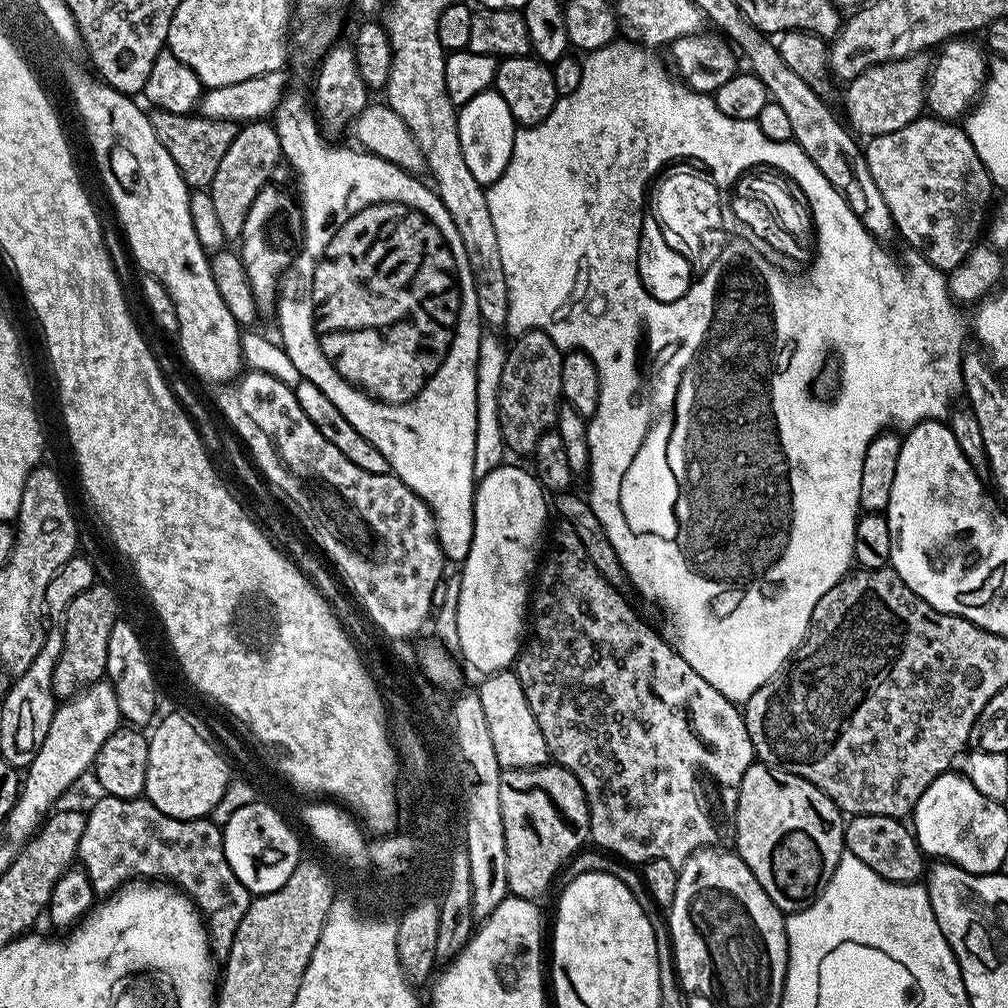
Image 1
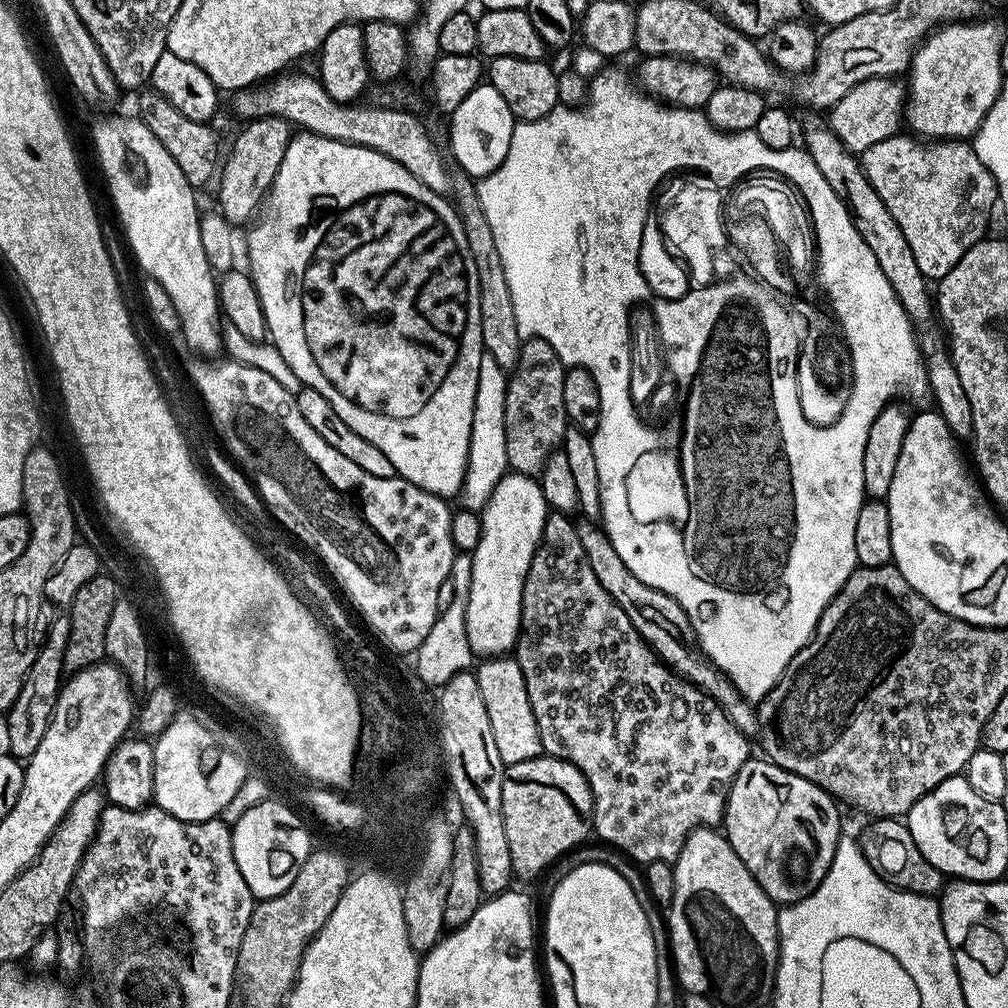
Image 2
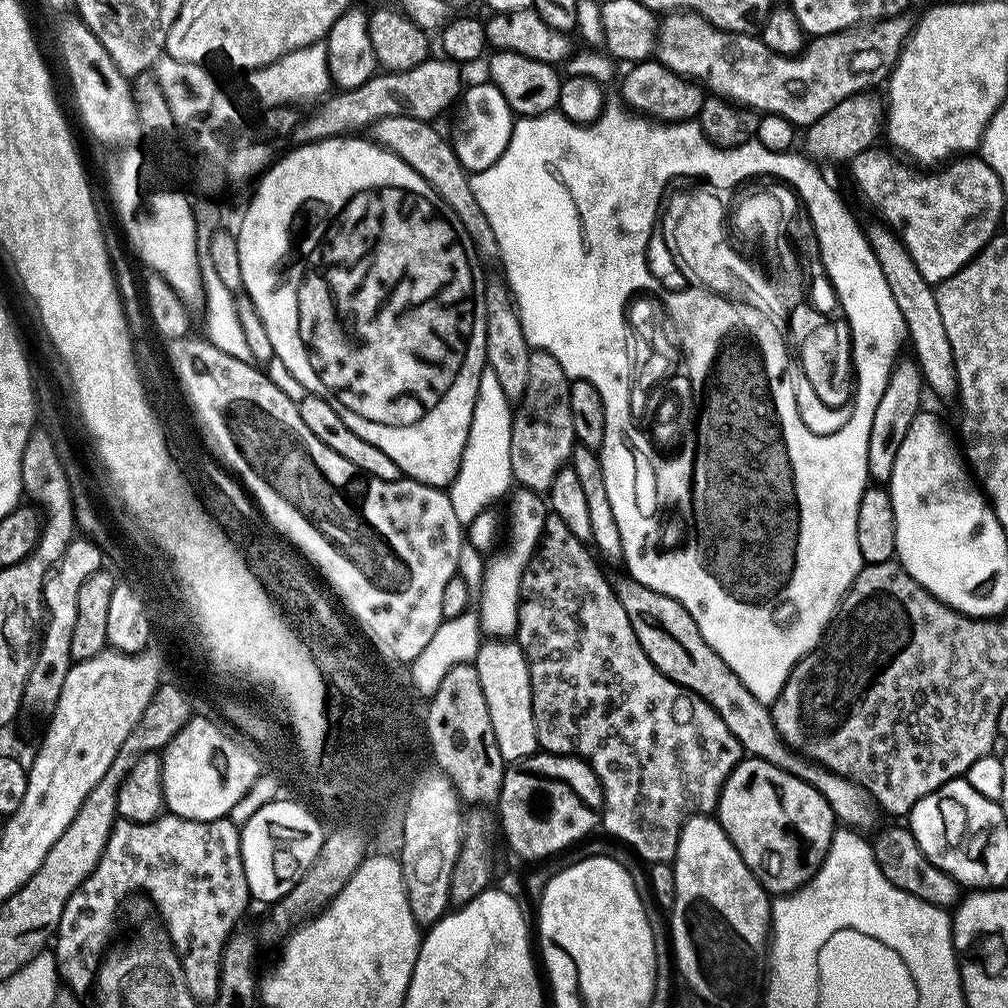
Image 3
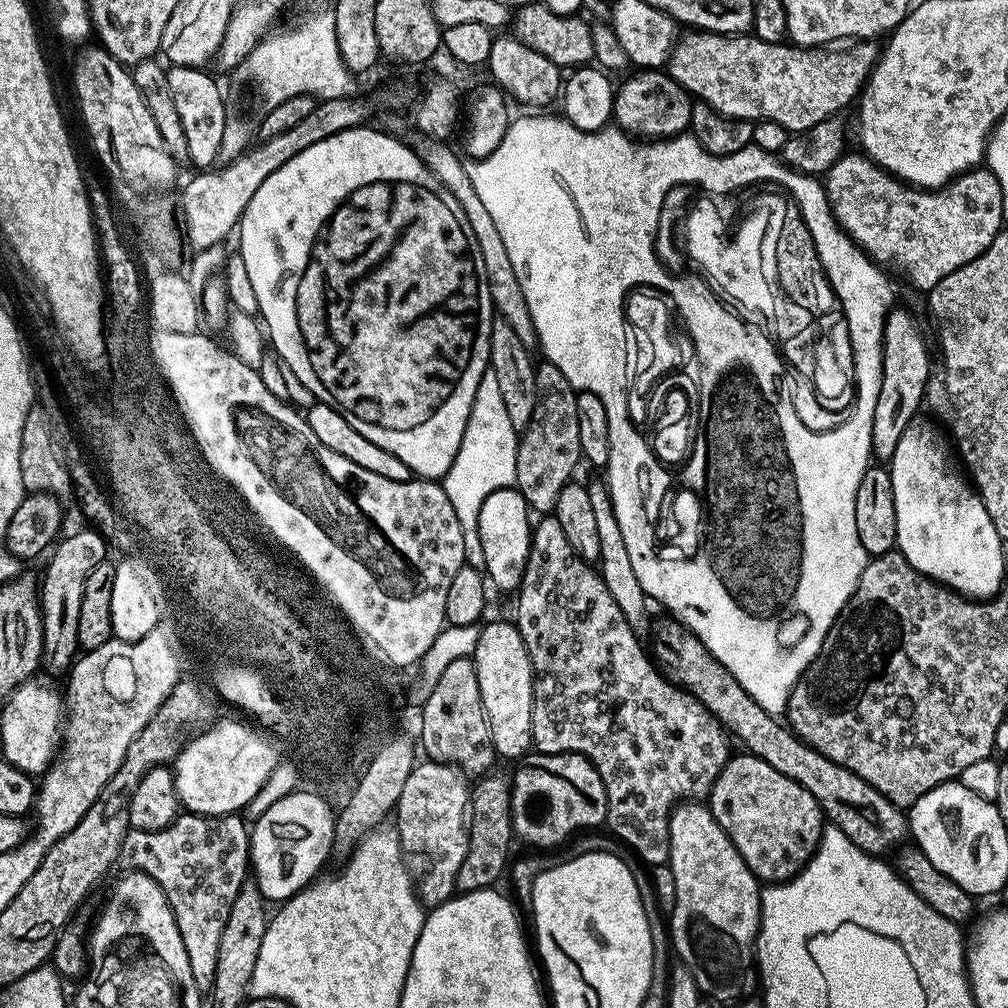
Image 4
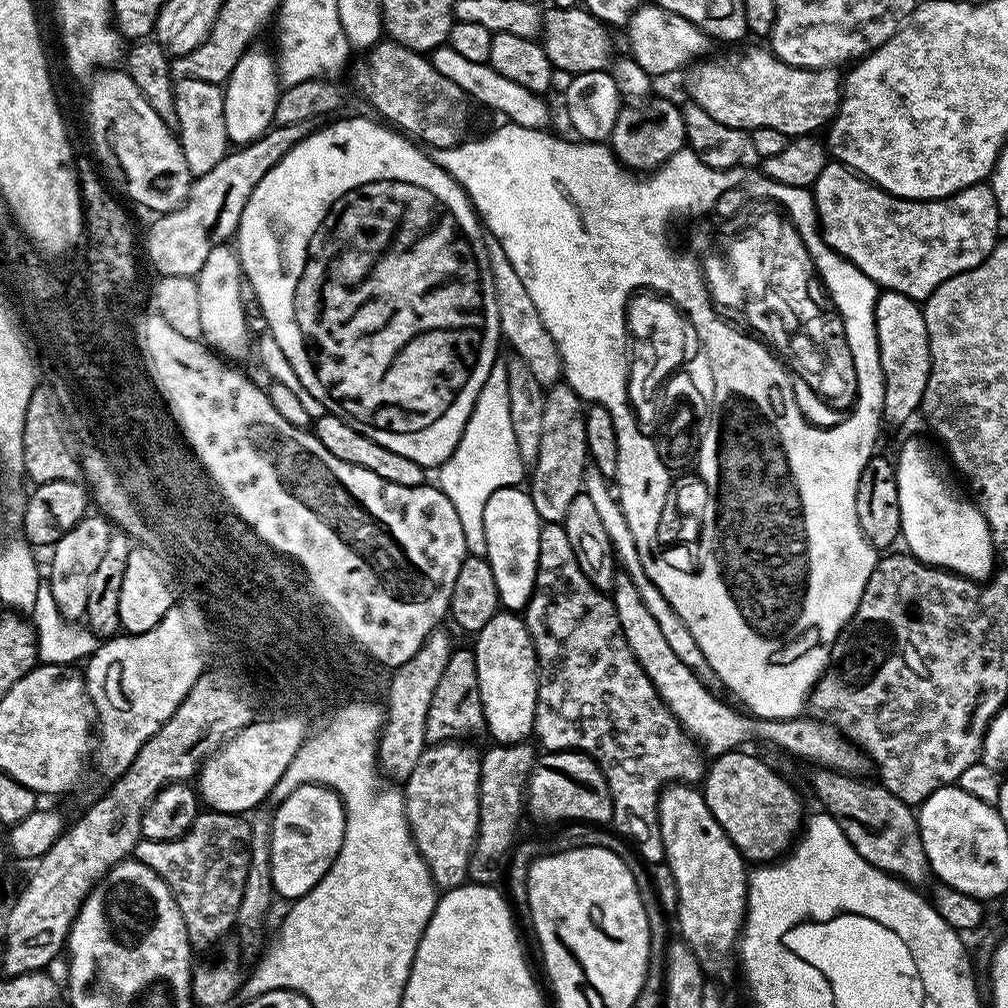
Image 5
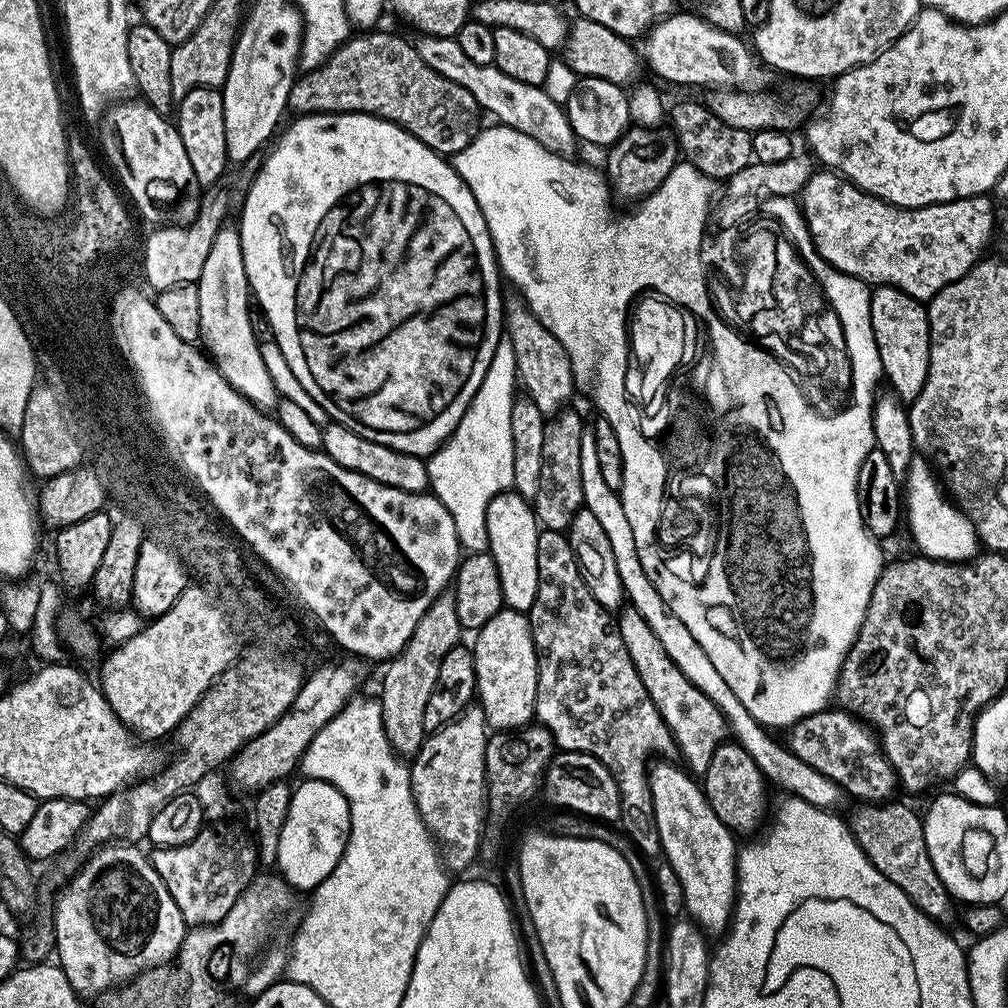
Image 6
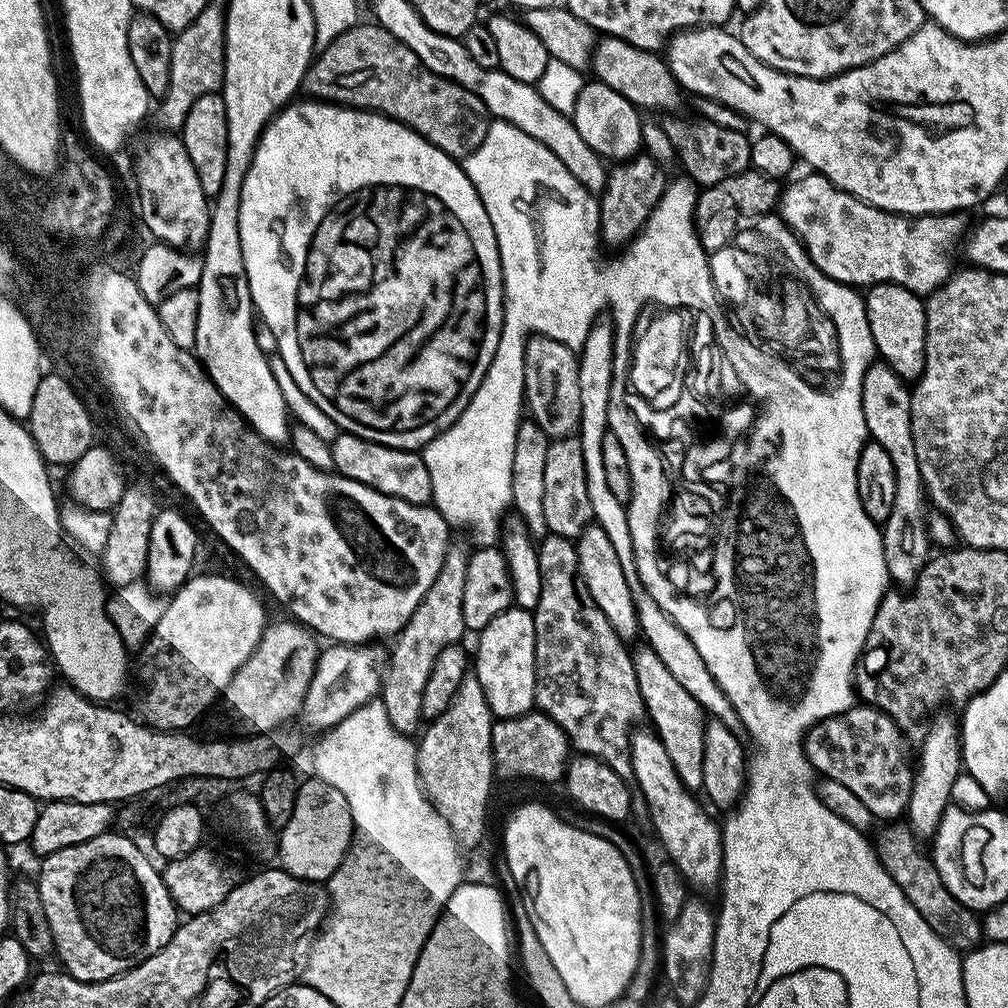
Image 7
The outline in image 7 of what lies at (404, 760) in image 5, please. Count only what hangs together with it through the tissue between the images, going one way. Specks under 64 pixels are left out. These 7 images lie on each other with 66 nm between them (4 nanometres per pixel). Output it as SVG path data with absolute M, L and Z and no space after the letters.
M456 542L449 543L448 553L442 562L442 570L438 578L434 578L434 586L426 590L426 598L418 602L418 610L408 619L407 626L391 641L388 667L384 670L384 687L380 689L378 699L386 706L386 718L390 718L390 726L405 734L419 733L422 728L422 690L426 690L426 678L430 678L430 670L434 670L434 662L446 646L461 643L466 636L464 619L462 618L462 589L466 584L466 566L468 565L469 549L464 549Z

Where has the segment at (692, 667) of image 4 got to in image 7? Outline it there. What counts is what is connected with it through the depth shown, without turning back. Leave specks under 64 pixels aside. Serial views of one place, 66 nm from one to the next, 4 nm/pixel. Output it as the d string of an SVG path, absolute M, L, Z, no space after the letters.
M888 822L874 836L876 857L880 865L894 878L899 889L906 894L907 900L922 915L926 924L949 945L960 952L967 952L981 946L984 940L984 925L975 911L969 910L964 904L946 889L942 878L936 873L936 866L922 849L921 841L917 840L911 828L904 822Z

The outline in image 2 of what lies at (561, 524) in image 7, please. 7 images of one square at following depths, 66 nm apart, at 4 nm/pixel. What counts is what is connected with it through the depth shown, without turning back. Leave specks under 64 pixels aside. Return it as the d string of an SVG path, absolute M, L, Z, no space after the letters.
M534 337L521 343L516 367L507 377L505 398L505 442L508 468L524 476L539 477L552 452L563 445L569 428L562 399L565 364L554 354L554 346Z

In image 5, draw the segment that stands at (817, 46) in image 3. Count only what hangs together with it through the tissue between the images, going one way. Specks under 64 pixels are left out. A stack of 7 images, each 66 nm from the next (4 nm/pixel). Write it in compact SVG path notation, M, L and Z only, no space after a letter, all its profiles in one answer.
M767 47L748 48L737 56L726 57L721 64L712 59L701 59L687 69L688 77L684 80L684 88L688 91L687 99L702 106L702 110L706 110L710 118L722 122L722 126L734 126L745 130L753 128L782 130L782 134L786 134L789 138L810 136L819 133L840 110L842 76L836 68L792 66L778 59Z

